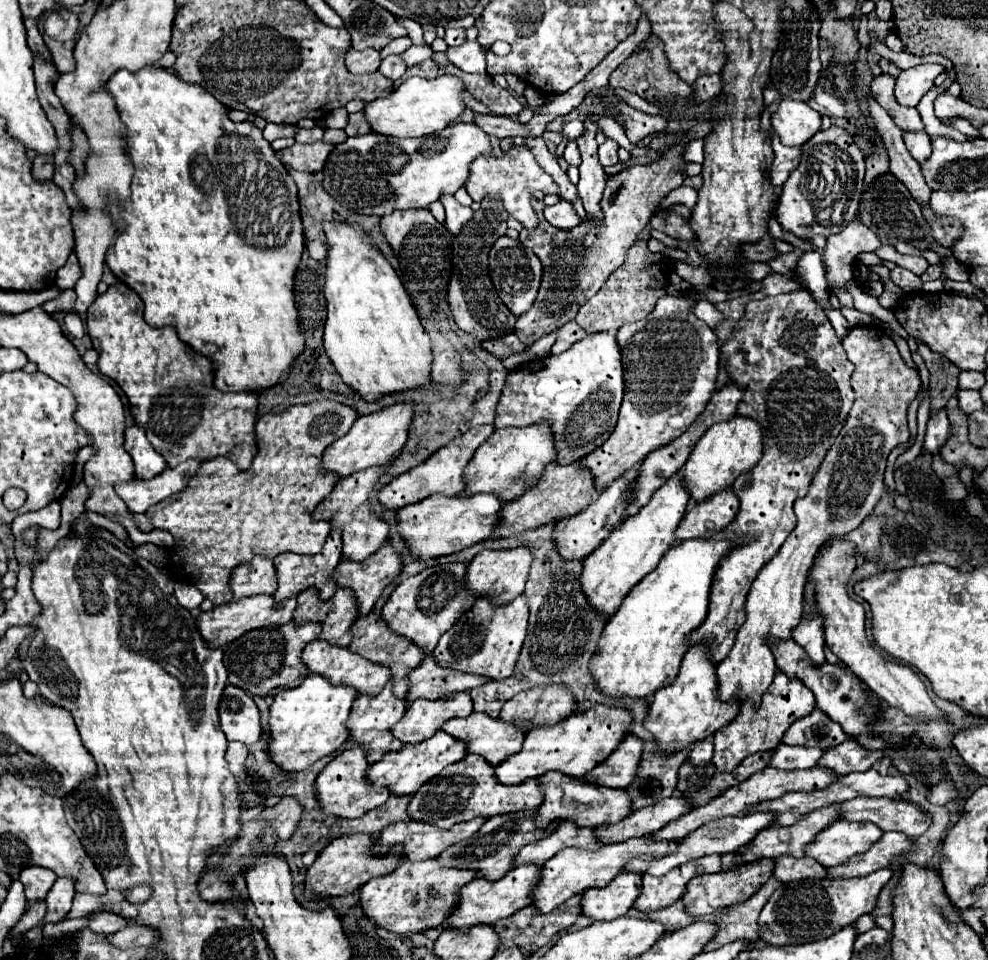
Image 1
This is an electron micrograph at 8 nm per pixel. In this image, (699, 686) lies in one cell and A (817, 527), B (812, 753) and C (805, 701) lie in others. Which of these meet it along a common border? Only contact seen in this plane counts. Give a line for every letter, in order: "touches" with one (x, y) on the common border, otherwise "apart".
A: touches (718, 688)
B: apart
C: touches (729, 720)

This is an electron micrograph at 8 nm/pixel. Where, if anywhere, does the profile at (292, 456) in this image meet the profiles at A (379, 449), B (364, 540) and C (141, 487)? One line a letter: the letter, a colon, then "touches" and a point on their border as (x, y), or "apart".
A: touches (330, 445)
B: touches (320, 502)
C: touches (180, 491)

